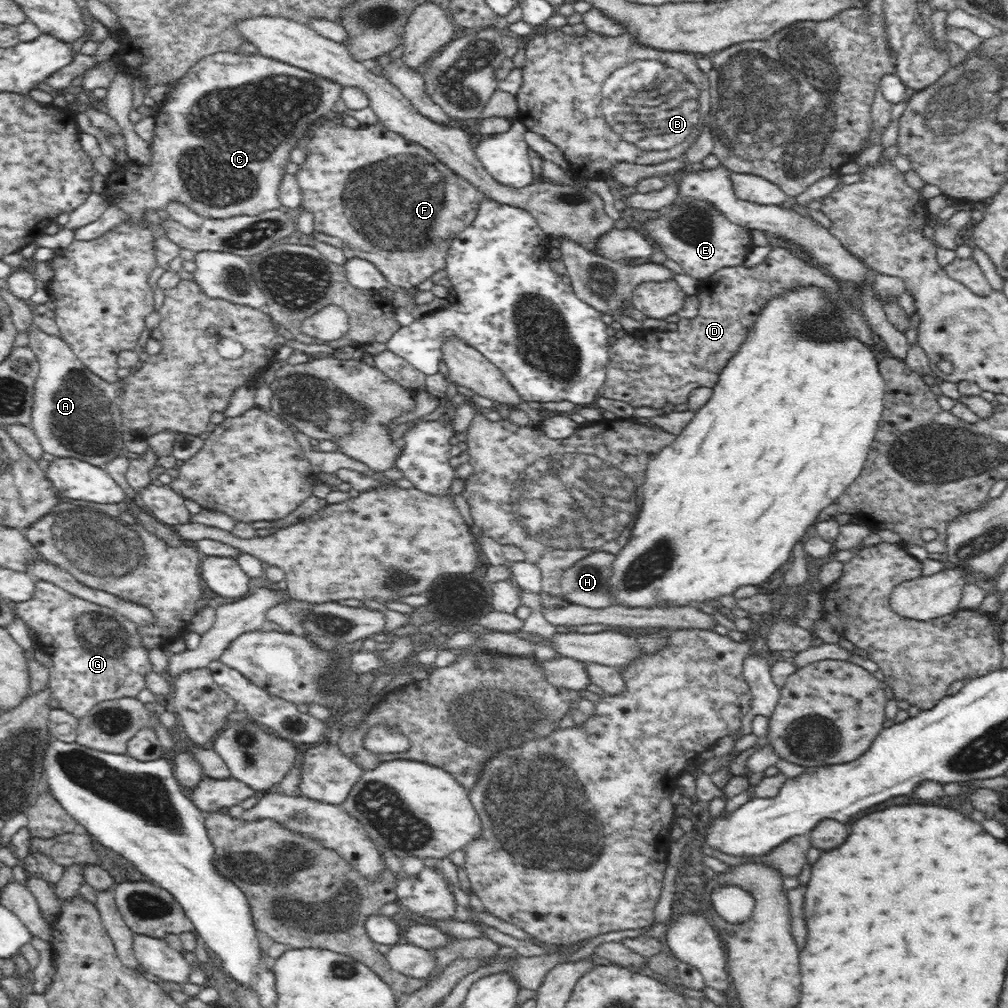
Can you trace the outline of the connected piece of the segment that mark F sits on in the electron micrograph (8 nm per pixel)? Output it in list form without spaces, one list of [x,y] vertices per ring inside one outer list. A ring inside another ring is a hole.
[[[328,120],[320,128],[314,130],[314,136],[308,140],[308,144],[303,149],[306,153],[306,160],[300,165],[300,170],[295,176],[302,195],[304,195],[304,200],[301,201],[302,208],[308,208],[314,214],[314,230],[340,238],[343,244],[349,245],[358,257],[373,262],[378,268],[381,268],[382,274],[395,289],[410,289],[418,286],[426,279],[430,279],[434,272],[445,268],[445,260],[452,240],[457,237],[458,232],[462,232],[464,228],[472,224],[472,220],[475,219],[476,212],[478,212],[480,200],[483,198],[483,195],[475,187],[450,171],[441,160],[437,160],[435,155],[426,148],[416,142],[407,141],[401,134],[387,130],[380,123],[352,129]]]

